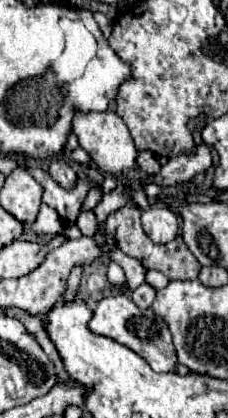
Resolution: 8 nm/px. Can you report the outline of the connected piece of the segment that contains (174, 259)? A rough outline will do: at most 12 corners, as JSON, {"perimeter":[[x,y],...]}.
{"perimeter":[[117,209],[105,231],[119,249],[169,279],[197,279],[199,261],[181,235],[155,245],[139,209]]}

